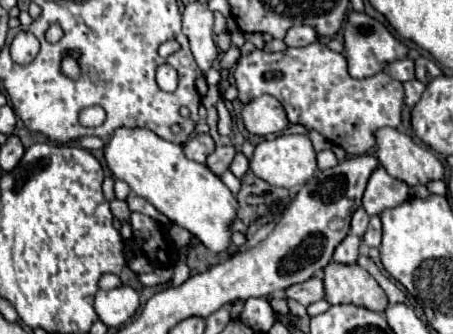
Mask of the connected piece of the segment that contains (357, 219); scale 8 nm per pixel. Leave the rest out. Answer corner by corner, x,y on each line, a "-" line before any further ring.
364,207
356,209
356,213
352,215
352,227
350,227
350,233
362,237
362,235
366,233
366,229
368,229
368,219
370,219
370,217
368,217
368,213
364,211

